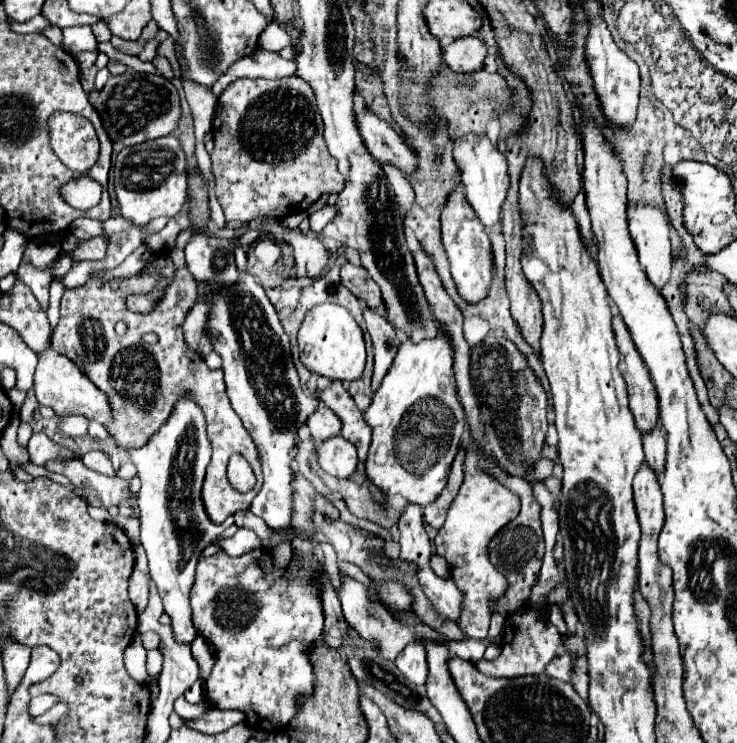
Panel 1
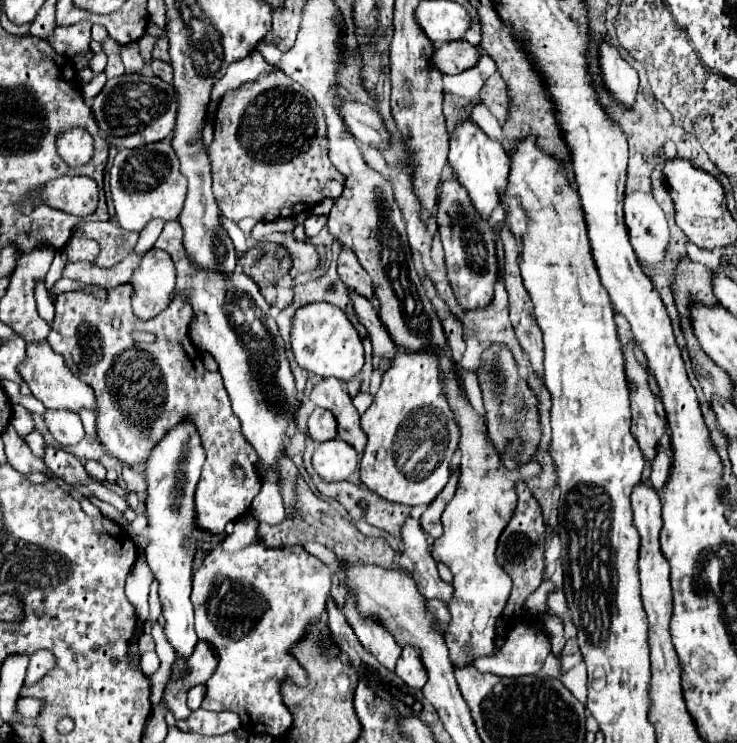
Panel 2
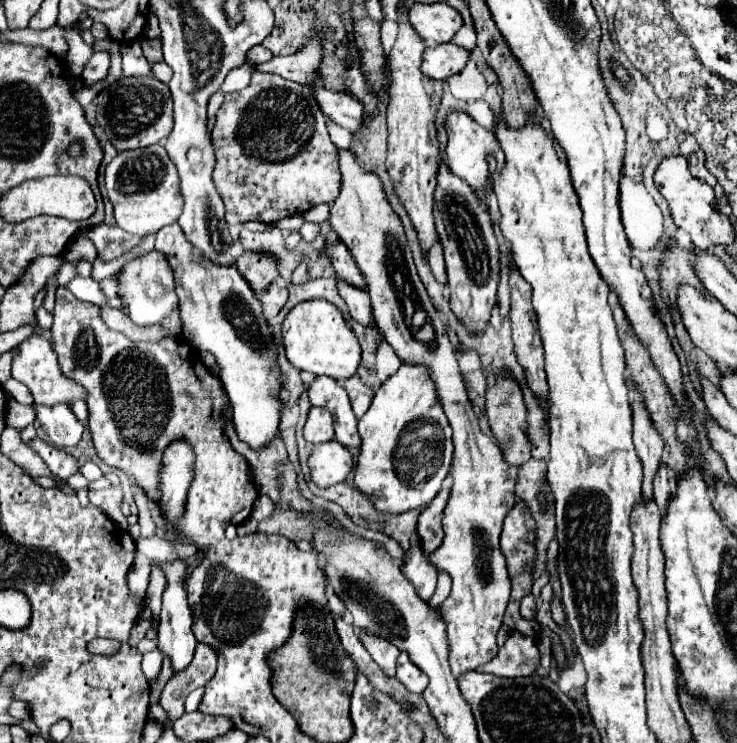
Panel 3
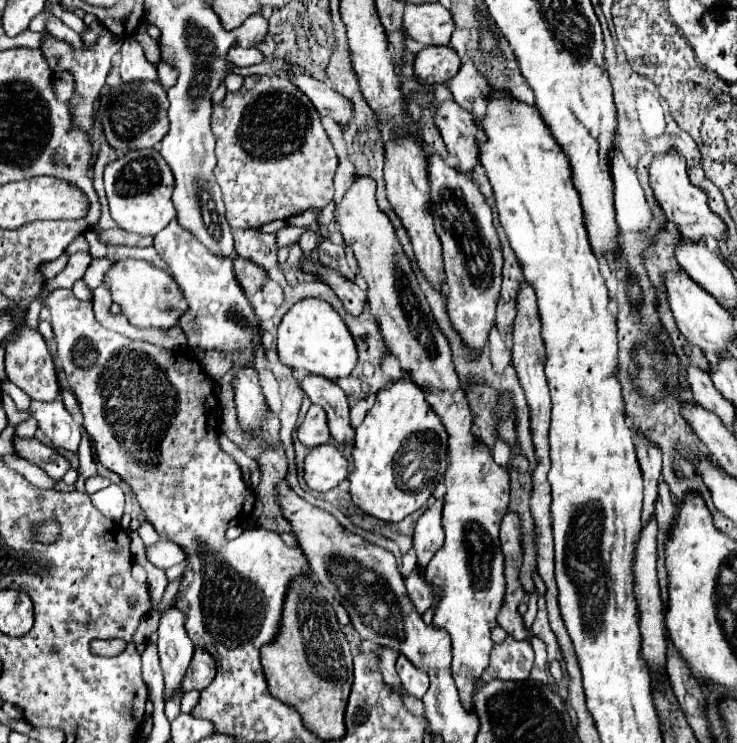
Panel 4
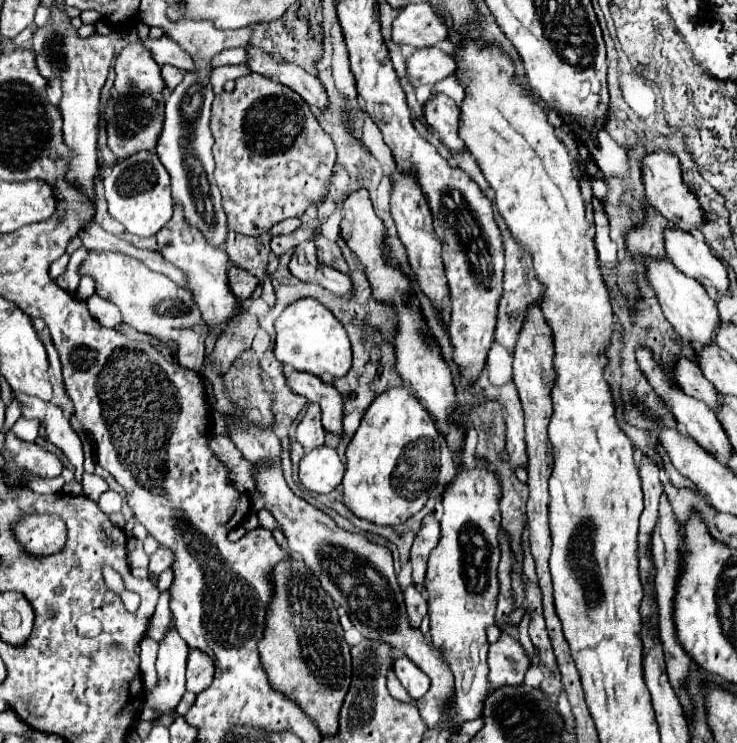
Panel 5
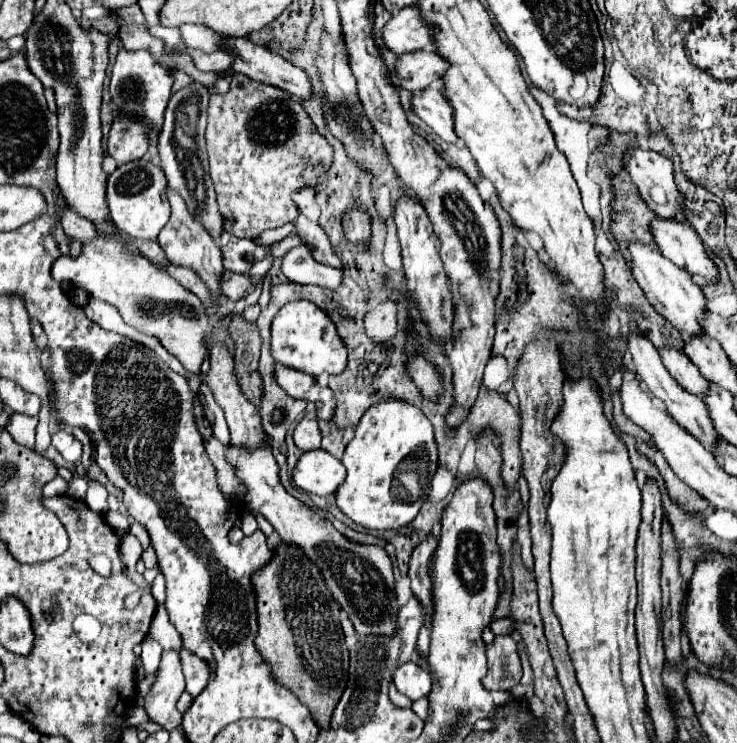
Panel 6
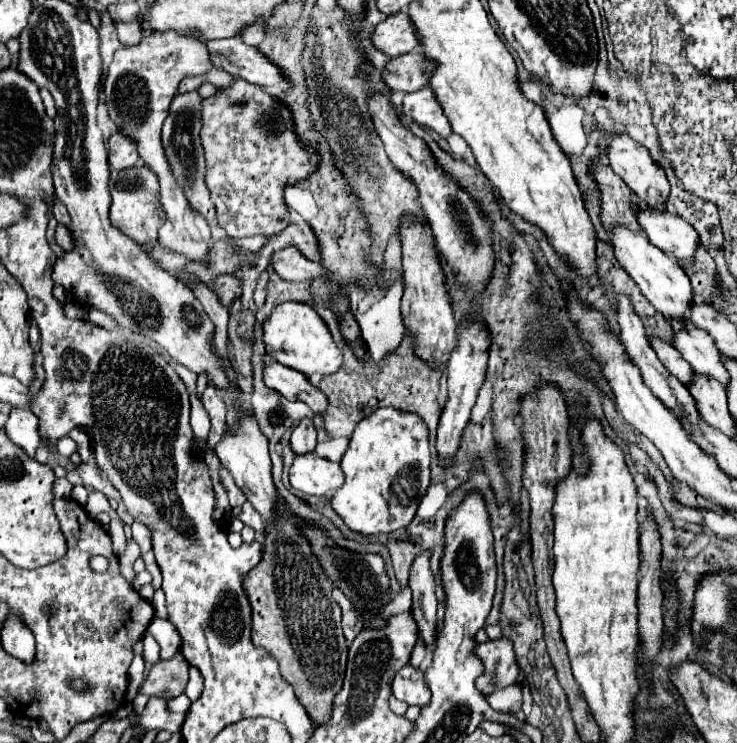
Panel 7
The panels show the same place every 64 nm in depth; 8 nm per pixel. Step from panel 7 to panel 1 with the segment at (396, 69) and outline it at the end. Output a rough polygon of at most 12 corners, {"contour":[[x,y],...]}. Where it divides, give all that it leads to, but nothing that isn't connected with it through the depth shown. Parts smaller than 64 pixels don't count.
{"contour":[[464,36],[442,50],[454,72],[484,68],[488,46],[482,38]]}

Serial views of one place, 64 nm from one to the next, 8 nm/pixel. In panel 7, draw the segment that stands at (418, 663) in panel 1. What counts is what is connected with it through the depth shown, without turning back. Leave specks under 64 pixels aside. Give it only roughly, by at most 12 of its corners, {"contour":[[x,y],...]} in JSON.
{"contour":[[406,664],[392,692],[408,704],[428,704],[424,672]]}

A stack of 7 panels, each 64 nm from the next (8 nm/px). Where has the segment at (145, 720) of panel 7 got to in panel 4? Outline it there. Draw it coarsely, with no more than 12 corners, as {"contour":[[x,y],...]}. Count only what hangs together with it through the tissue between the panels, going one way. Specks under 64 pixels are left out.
{"contour":[[176,602],[162,612],[158,654],[164,696],[178,692],[194,654]]}

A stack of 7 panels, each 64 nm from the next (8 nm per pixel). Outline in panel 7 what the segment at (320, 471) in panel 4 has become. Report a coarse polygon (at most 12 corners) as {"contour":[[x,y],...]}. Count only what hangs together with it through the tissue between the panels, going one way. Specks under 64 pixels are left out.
{"contour":[[296,456],[290,486],[332,496],[344,484],[340,462]]}

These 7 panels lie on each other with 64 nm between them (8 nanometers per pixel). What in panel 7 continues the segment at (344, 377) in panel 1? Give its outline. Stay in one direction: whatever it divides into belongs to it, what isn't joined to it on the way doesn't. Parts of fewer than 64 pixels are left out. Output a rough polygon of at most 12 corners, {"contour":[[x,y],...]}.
{"contour":[[308,304],[264,322],[270,358],[306,376],[334,374],[342,352]]}

